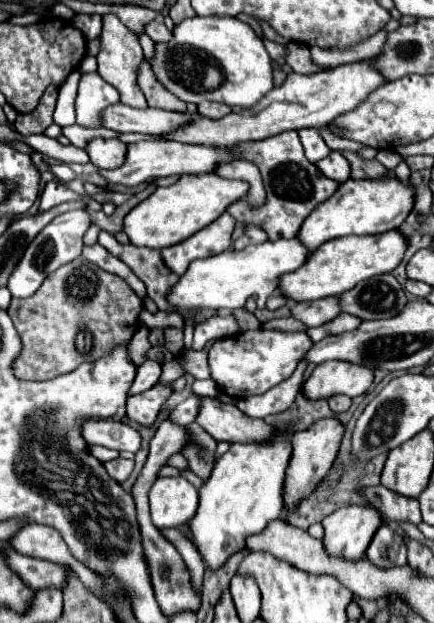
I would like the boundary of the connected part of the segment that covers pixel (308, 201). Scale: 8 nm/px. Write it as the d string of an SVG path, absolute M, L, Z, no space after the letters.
M283 131L279 135L255 143L243 143L243 145L239 143L233 149L237 155L243 155L247 161L253 161L259 167L267 191L267 203L259 209L249 209L245 199L241 199L239 203L233 203L233 207L227 209L227 213L235 221L247 221L259 225L261 229L267 231L271 241L295 237L301 229L301 223L307 219L307 215L319 203L329 199L339 187L335 181L325 179L325 175L319 173L319 169L307 161L297 131Z

